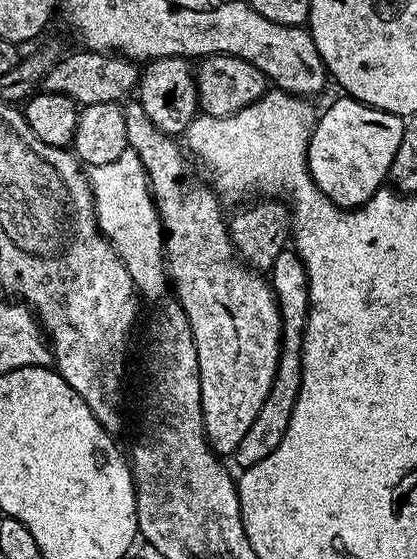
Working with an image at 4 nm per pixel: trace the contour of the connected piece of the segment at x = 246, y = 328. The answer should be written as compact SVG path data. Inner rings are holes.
M132 98L123 105L124 117L126 118L126 138L131 151L138 154L142 166L148 175L148 186L152 190L152 199L156 202L156 213L160 216L160 227L164 230L164 259L168 269L168 278L171 291L174 298L182 306L186 318L190 322L190 330L194 338L194 346L198 350L198 374L200 375L200 405L202 406L202 418L204 419L204 433L208 439L208 445L212 447L213 452L221 458L231 457L246 438L246 430L254 423L254 418L258 418L258 410L262 410L262 402L266 402L266 394L270 394L270 386L274 382L274 374L278 370L278 358L280 357L280 311L276 305L276 295L272 293L272 285L267 279L264 280L259 271L245 266L238 259L235 248L232 247L232 238L228 235L228 226L226 223L226 212L220 209L222 205L221 197L217 196L215 191L207 183L199 184L196 180L184 176L188 172L188 160L184 157L182 149L176 145L177 141L166 135L150 118L146 115L146 110L142 110L139 99Z

